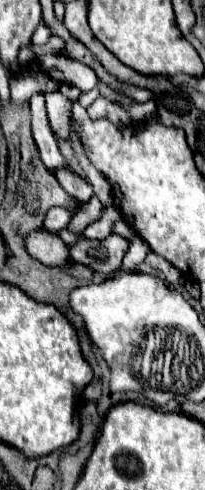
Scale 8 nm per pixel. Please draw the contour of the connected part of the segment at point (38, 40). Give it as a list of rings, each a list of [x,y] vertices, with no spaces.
[[[42,20],[42,24],[38,24],[38,28],[34,30],[34,40],[32,40],[32,44],[34,46],[44,46],[48,40],[50,40],[50,36],[52,36],[52,32],[50,32],[50,28],[44,24],[44,20]]]

